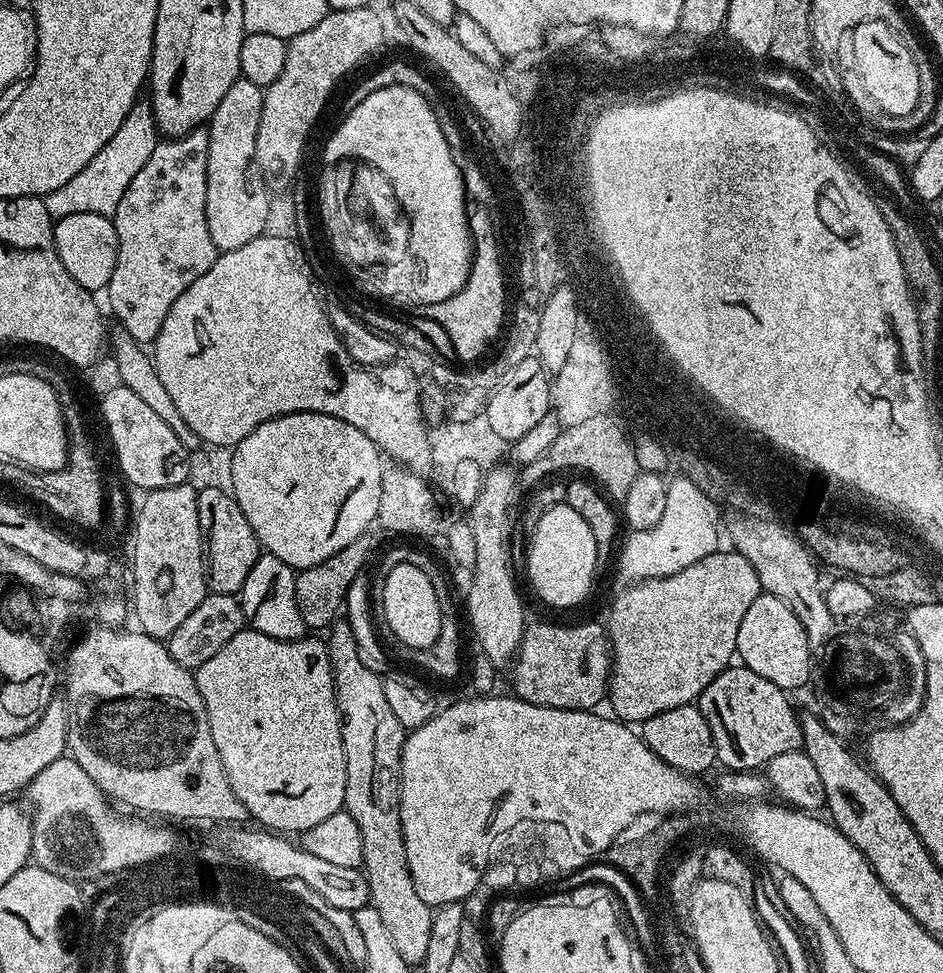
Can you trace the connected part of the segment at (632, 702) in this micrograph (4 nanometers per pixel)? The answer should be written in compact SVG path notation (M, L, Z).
M717 550L706 558L694 562L694 566L686 566L686 570L678 570L678 574L670 574L662 578L653 580L642 580L633 583L631 586L624 586L620 593L612 600L612 605L608 608L608 620L606 619L606 631L610 641L610 655L612 661L612 671L610 673L610 704L612 700L611 711L615 719L621 722L643 722L654 718L654 714L662 714L662 710L674 710L674 706L686 706L699 701L700 696L722 674L725 668L733 663L736 656L736 643L738 642L738 626L742 626L742 618L746 618L746 610L750 610L750 602L762 594L758 574L754 574L754 566L741 552L735 550Z

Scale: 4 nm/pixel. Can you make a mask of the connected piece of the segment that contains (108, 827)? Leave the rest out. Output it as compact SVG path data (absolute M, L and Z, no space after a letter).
M61 758L50 762L38 778L28 783L26 795L32 803L31 859L35 867L50 870L50 874L58 874L58 878L73 882L79 882L83 877L100 880L108 875L109 869L149 860L173 846L173 837L163 823L119 816L113 801L101 788L94 786L94 778L90 778L90 774L86 774L74 759Z

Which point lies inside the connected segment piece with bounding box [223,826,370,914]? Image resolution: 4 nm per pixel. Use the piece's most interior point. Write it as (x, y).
(342, 887)

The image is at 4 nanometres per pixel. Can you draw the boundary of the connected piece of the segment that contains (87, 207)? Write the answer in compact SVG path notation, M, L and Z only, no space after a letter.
M137 102L126 114L122 126L114 130L114 138L66 182L66 186L58 186L49 196L43 197L44 205L53 221L66 218L70 214L102 214L115 217L118 202L122 202L122 194L130 190L130 182L138 175L138 170L146 166L150 154L154 154L154 146L158 143L156 119L152 113L152 105L148 102Z

